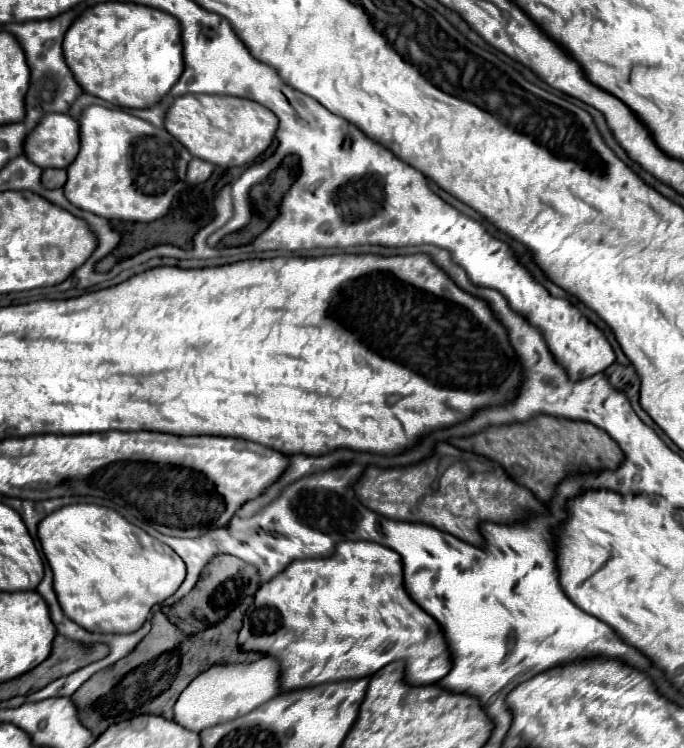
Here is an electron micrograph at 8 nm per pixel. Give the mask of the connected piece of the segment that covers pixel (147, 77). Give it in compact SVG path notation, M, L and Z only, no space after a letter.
M105 2L87 8L67 30L63 52L75 80L87 94L103 98L121 108L149 108L157 104L175 86L185 68L179 20L163 10L133 2Z

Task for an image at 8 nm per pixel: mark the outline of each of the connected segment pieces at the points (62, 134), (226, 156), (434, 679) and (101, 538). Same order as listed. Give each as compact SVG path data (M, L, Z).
M49 114L25 138L25 156L41 168L65 168L79 150L77 120L69 114Z
M179 96L167 112L165 128L197 158L221 168L257 160L273 142L279 118L259 102L235 96Z
M362 540L341 542L335 554L327 558L295 560L285 572L261 584L243 616L239 646L245 652L257 650L275 656L281 666L283 690L371 676L395 660L407 664L407 682L411 686L437 684L451 670L453 662L441 626L405 590L401 556L387 546Z
M71 504L55 510L39 526L39 542L53 570L57 600L67 618L89 632L129 634L139 630L155 604L167 600L185 580L185 562L163 542L127 522L119 512L97 504Z

